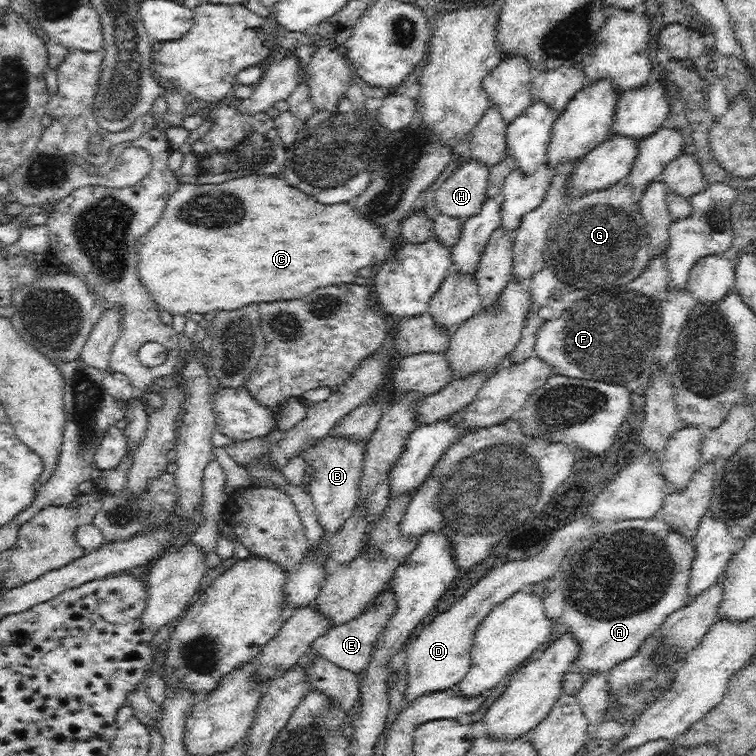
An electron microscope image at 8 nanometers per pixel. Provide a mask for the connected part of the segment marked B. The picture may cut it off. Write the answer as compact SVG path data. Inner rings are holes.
M328 435L316 443L300 456L307 462L309 473L312 475L308 485L309 495L313 500L319 523L326 534L330 534L340 530L340 526L352 516L356 504L361 500L359 482L363 473L366 440L362 442L353 438Z

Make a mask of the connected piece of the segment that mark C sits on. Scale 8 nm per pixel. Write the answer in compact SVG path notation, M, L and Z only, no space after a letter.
M251 174L226 180L221 184L179 184L174 194L166 200L166 210L160 216L158 222L148 234L144 234L138 240L137 271L142 284L150 291L158 309L162 309L172 316L185 315L187 317L200 318L202 315L212 314L216 311L234 311L238 308L258 305L262 302L276 302L276 300L290 300L290 298L302 298L310 294L316 288L324 288L328 284L340 284L340 282L352 282L360 268L382 264L394 254L393 240L385 234L384 229L374 226L370 220L362 218L350 204L334 204L334 206L322 206L314 198L306 196L298 188L292 188L286 180L276 176L260 176Z

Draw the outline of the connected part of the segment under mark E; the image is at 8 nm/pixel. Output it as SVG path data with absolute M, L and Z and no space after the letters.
M387 588L371 601L371 604L366 607L366 610L358 618L354 618L350 622L344 622L344 624L334 624L324 636L314 640L309 651L310 659L315 654L320 654L320 657L324 657L324 659L336 664L338 667L355 673L364 671L366 666L370 664L370 660L372 660L372 653L374 653L375 644L378 642L382 629L395 613L394 609L395 596L393 595L393 589Z

